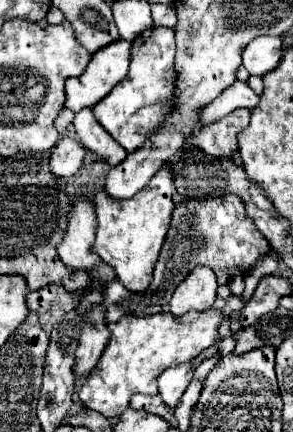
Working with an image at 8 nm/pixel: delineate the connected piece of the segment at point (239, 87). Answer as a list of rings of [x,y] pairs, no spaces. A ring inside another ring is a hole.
[[[237,79],[211,105],[207,105],[205,111],[201,111],[201,117],[199,117],[199,123],[197,123],[195,131],[199,131],[201,127],[205,127],[209,123],[219,121],[221,117],[229,115],[233,109],[239,109],[239,107],[253,109],[257,103],[259,103],[259,97],[253,93],[253,89],[247,83]]]

